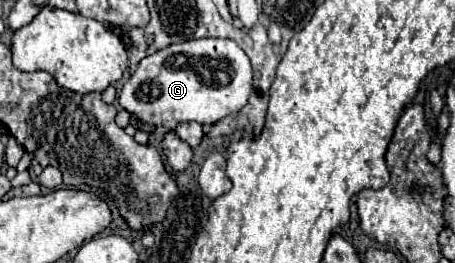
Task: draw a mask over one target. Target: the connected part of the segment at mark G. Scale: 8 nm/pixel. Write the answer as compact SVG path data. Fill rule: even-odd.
M202 38L170 44L146 56L122 86L118 102L138 120L172 130L180 122L216 124L224 116L244 108L250 90L252 68L242 48L228 38Z

